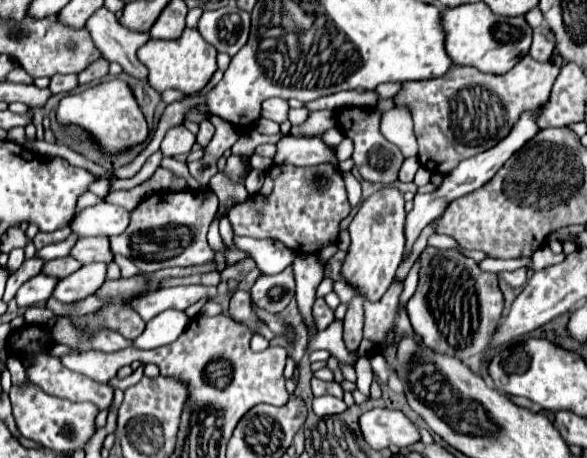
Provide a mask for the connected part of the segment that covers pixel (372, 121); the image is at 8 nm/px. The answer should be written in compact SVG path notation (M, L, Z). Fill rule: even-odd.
M343 106L339 110L335 110L337 126L343 131L347 138L353 140L353 162L355 168L359 170L359 174L363 176L363 180L369 182L379 182L379 184L393 184L397 180L399 168L405 160L405 156L401 154L401 150L387 142L379 130L379 122L381 122L381 110L375 108L361 108L361 106Z

